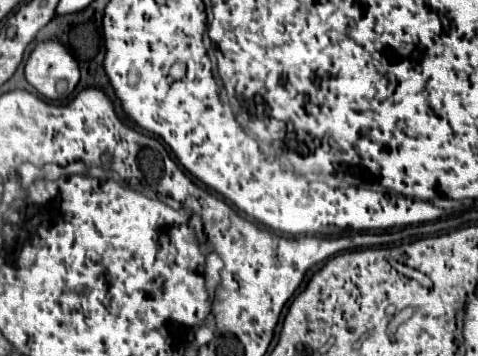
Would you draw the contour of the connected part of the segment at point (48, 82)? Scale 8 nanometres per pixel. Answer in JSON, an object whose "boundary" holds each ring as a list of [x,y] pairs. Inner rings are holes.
{"boundary":[[[44,41],[26,63],[26,81],[46,99],[64,101],[80,81],[74,57],[58,41]]]}

